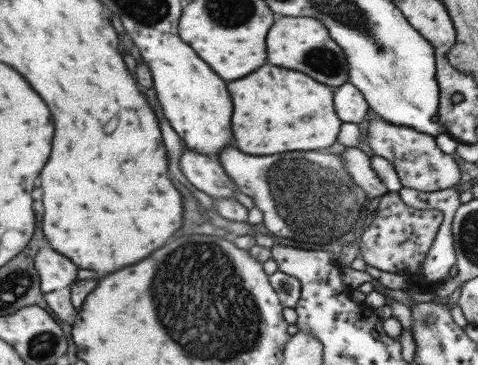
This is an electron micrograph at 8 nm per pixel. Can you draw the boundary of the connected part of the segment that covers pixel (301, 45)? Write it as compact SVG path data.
M282 17L278 19L268 33L266 39L268 45L268 61L278 67L296 69L302 71L316 81L332 87L340 87L350 82L348 78L348 60L342 47L336 44L334 38L330 38L328 28L322 21L314 17Z

